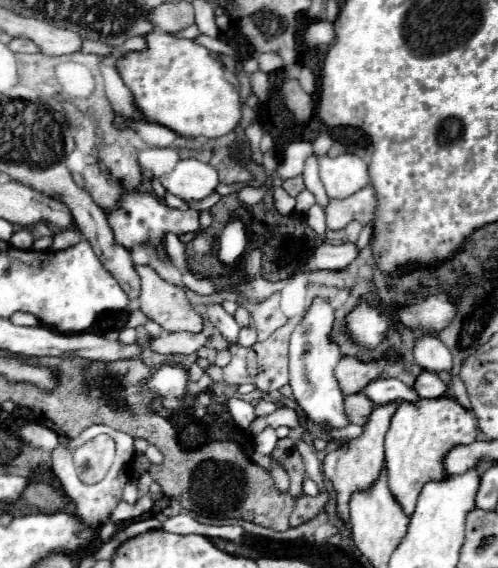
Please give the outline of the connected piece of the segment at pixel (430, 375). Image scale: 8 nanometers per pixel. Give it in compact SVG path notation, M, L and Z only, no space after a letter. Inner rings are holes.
M422 371L412 387L420 397L444 397L448 391L446 381L436 371Z

